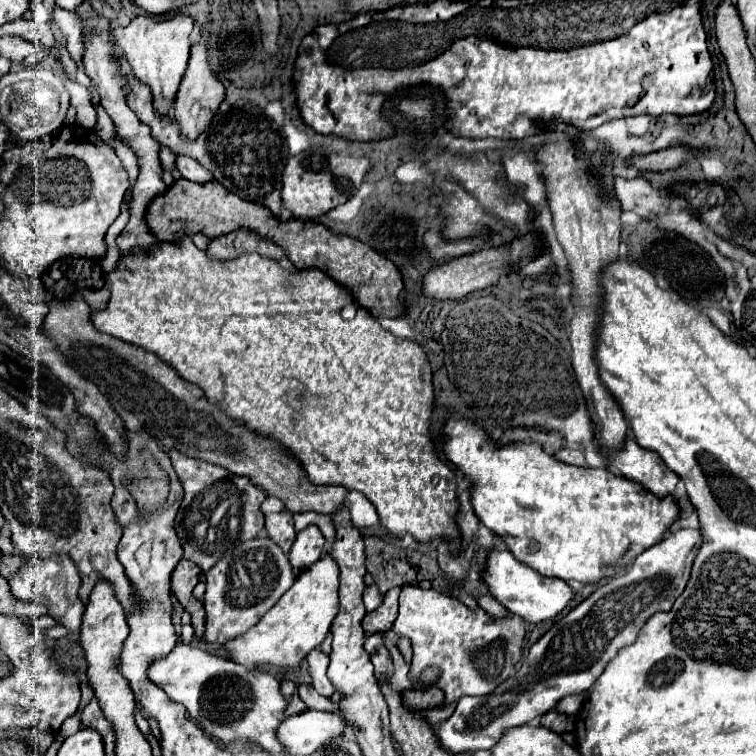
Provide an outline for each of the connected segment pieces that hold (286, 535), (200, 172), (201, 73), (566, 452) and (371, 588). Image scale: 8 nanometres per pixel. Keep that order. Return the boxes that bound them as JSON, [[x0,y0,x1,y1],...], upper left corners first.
[[265,511,295,553],[177,155,213,183],[175,31,225,141],[555,447,587,467],[363,585,383,611]]

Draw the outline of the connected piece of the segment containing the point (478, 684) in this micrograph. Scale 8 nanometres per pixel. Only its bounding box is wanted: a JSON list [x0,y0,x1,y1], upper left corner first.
[391,585,525,705]

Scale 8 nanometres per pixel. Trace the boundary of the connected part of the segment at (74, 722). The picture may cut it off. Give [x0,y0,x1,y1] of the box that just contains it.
[59,713,81,737]

